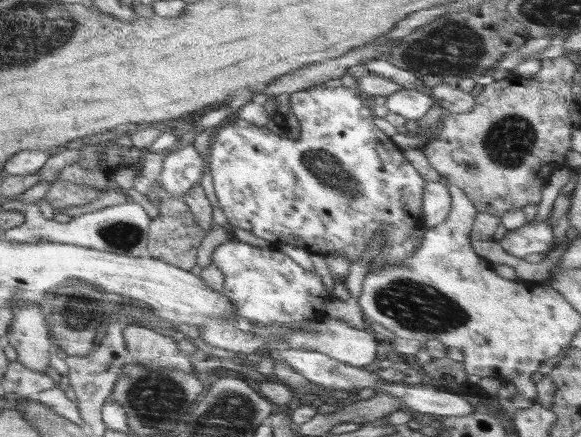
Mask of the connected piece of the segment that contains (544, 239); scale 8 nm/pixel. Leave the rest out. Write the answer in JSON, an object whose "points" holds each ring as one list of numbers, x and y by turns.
{"points":[[543,221,526,223,509,230,499,243,507,253,519,258,531,258,533,255,549,255,554,243,553,228]]}

